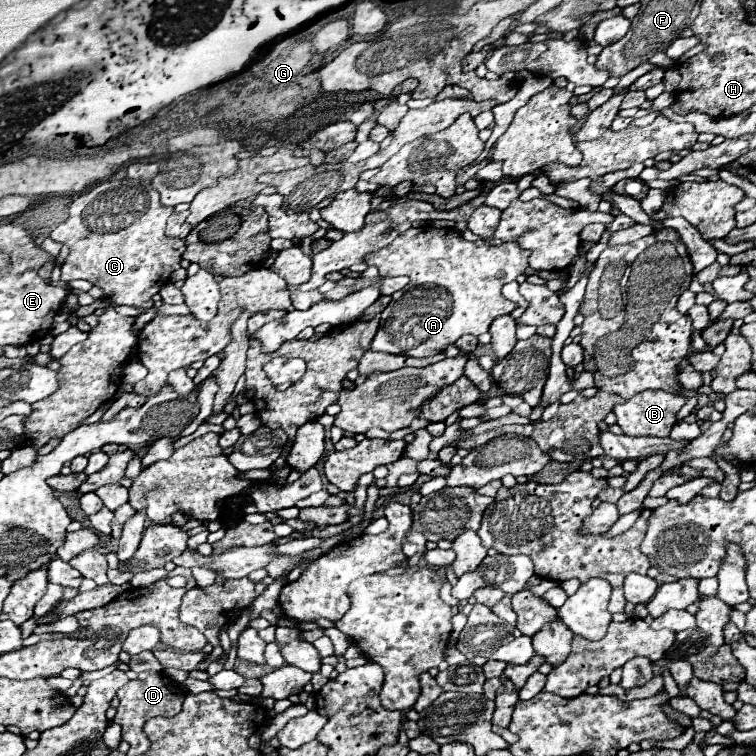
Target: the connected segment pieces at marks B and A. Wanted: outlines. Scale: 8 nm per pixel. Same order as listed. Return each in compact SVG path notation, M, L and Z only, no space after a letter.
M645 390L625 404L613 408L617 424L627 436L669 436L677 422L677 412L687 402L683 396L675 396L663 390Z
M421 226L399 234L391 244L363 260L377 267L381 276L409 276L409 286L395 292L391 304L381 312L381 326L371 350L425 358L443 352L465 334L487 332L497 316L511 314L517 308L515 302L503 298L501 288L525 272L529 254L519 242L477 246L451 228Z

